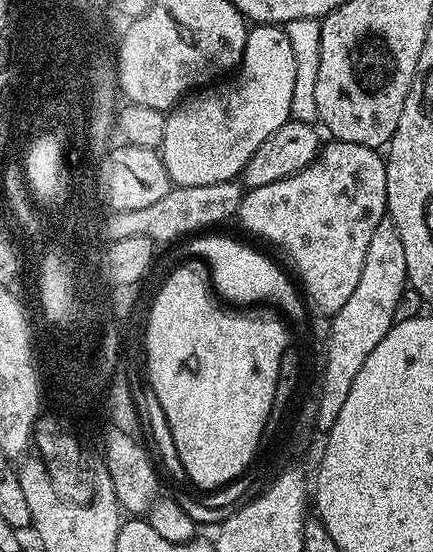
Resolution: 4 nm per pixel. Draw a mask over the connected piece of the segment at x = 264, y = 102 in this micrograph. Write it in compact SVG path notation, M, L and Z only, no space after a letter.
M274 23L252 26L243 60L231 78L223 81L228 83L220 82L188 94L167 115L161 154L174 186L232 182L242 176L249 157L261 149L263 142L289 122L297 57L293 57L286 30Z

